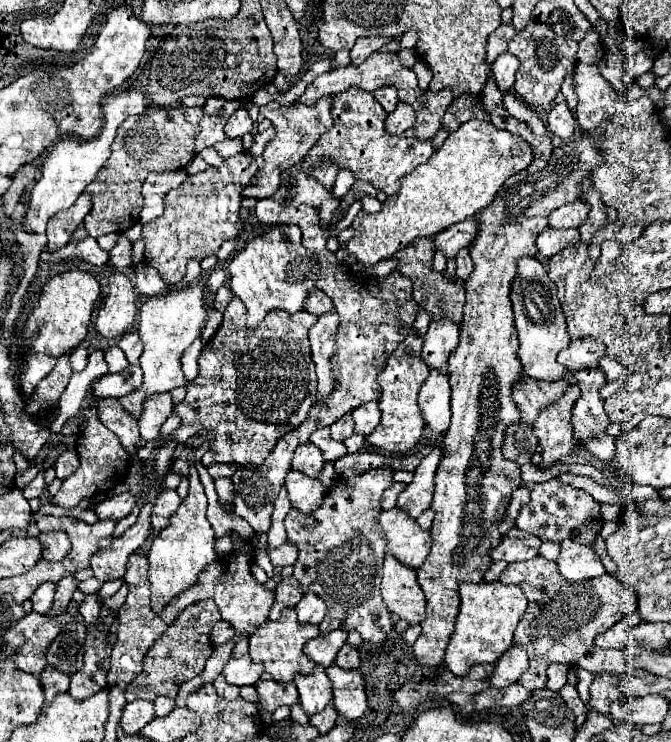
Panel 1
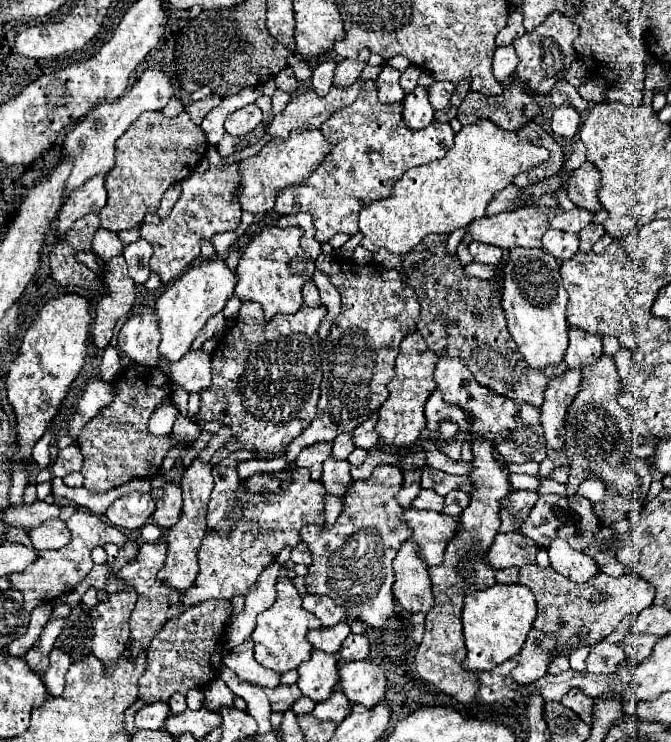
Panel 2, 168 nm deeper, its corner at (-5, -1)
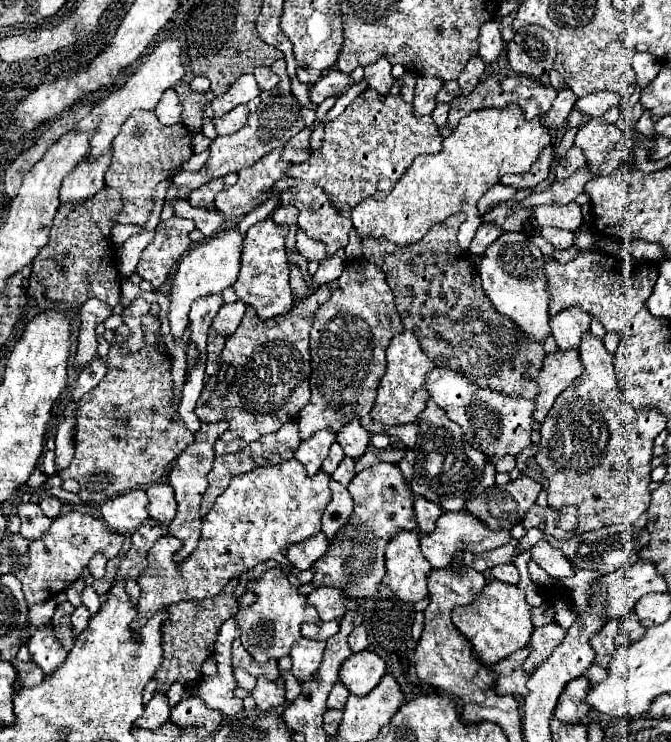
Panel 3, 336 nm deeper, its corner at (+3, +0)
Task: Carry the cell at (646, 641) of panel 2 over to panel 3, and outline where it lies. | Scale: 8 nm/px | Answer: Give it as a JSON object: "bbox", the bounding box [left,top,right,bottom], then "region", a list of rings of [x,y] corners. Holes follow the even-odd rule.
{"bbox":[615,610,645,646],"region":[[[631,610],[631,614],[627,614],[627,618],[619,618],[621,620],[621,628],[615,636],[615,644],[621,646],[625,642],[631,642],[631,640],[639,640],[641,634],[645,632],[645,628],[641,626],[641,622],[637,620],[637,614]]]}

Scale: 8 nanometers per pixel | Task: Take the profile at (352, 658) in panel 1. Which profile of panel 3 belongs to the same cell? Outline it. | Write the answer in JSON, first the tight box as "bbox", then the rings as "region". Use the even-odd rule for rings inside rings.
{"bbox":[349,624,367,652],"region":[[[361,624],[361,626],[355,626],[355,630],[349,634],[349,646],[351,646],[351,650],[353,652],[361,652],[361,650],[365,650],[367,648],[367,630],[365,630],[365,626]]]}

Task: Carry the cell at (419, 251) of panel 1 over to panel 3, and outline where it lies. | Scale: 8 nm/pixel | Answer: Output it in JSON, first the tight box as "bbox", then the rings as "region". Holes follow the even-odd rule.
{"bbox":[361,214,545,400],"region":[[[453,214],[445,222],[435,224],[419,242],[411,246],[395,246],[393,242],[383,242],[383,238],[367,236],[361,240],[363,256],[379,266],[379,270],[383,270],[387,284],[391,286],[391,292],[395,296],[395,308],[405,330],[411,330],[417,336],[421,350],[435,362],[437,368],[451,368],[467,376],[477,386],[491,388],[507,396],[533,400],[539,394],[535,378],[545,358],[543,344],[527,342],[527,336],[509,318],[503,318],[503,314],[499,314],[491,300],[485,296],[479,272],[473,266],[471,256],[457,244],[457,230],[465,222],[465,218],[465,214]]]}

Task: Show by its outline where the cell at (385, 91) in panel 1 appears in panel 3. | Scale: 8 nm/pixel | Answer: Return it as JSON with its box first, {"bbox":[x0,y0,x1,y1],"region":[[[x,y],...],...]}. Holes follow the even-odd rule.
{"bbox":[365,58,393,98],"region":[[[379,58],[375,64],[369,64],[365,68],[365,82],[369,88],[377,90],[379,96],[385,98],[389,88],[393,86],[393,76],[391,76],[391,64],[387,58]]]}

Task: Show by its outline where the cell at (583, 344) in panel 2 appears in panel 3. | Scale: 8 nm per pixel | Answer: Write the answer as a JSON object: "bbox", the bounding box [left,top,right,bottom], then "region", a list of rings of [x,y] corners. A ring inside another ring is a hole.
{"bbox":[551,306,591,350],"region":[[[569,306],[551,318],[551,334],[561,350],[579,348],[581,336],[589,330],[591,314],[581,308]]]}

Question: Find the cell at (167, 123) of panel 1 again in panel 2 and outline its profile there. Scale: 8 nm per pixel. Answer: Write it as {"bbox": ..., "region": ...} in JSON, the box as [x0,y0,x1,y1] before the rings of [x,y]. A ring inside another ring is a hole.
{"bbox":[99,111,207,233],"region":[[[161,111],[143,113],[119,139],[117,163],[105,177],[107,205],[99,211],[101,227],[113,233],[139,227],[147,209],[157,209],[163,193],[173,183],[189,177],[191,169],[203,159],[207,139],[199,125],[193,125],[183,111],[177,117],[165,117]]]}

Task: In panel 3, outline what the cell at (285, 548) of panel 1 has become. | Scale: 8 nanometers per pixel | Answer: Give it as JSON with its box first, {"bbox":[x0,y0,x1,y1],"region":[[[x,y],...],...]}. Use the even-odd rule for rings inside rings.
{"bbox":[287,532,327,570],"region":[[[319,532],[313,538],[305,540],[301,546],[291,546],[287,558],[299,568],[299,570],[309,570],[325,552],[327,552],[327,540],[325,534]]]}

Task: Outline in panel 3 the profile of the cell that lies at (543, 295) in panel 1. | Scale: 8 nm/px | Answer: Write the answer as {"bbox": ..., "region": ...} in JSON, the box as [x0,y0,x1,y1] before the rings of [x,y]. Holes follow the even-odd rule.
{"bbox":[479,232,549,342],"region":[[[503,232],[481,256],[479,276],[483,280],[483,290],[493,306],[509,316],[527,336],[535,342],[543,342],[549,330],[549,292],[545,290],[545,258],[537,246],[527,242],[523,232]]]}

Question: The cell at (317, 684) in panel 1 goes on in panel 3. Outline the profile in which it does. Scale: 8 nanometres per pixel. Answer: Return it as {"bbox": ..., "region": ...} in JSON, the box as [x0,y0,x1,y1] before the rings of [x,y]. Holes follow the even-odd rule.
{"bbox":[291,638,327,682],"region":[[[301,638],[299,642],[295,642],[295,646],[291,648],[293,658],[291,672],[299,682],[305,682],[315,674],[325,646],[327,646],[325,640],[313,640],[313,638]]]}

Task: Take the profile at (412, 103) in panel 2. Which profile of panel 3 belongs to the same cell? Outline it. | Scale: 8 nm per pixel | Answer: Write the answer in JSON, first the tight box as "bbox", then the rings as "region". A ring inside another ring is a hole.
{"bbox":[415,76,445,116],"region":[[[417,76],[417,88],[415,88],[415,114],[417,116],[427,116],[435,110],[435,94],[441,90],[445,82],[441,78],[427,78],[427,76]]]}

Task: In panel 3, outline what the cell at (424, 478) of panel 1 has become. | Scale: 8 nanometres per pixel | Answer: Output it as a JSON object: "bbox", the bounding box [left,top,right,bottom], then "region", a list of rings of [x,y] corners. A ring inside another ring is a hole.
{"bbox":[415,498,443,534],"region":[[[417,498],[415,500],[415,514],[417,514],[419,532],[429,534],[435,528],[435,522],[443,514],[443,510],[439,506],[435,506],[435,502],[429,502],[425,498]]]}

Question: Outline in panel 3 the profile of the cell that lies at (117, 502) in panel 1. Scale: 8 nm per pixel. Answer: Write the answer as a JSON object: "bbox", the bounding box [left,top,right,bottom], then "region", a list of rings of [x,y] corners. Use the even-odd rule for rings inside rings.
{"bbox":[101,488,149,534],"region":[[[143,488],[131,490],[127,494],[121,494],[117,498],[107,500],[101,506],[103,520],[117,532],[125,534],[135,530],[139,524],[143,524],[149,518],[147,512],[147,494]]]}

